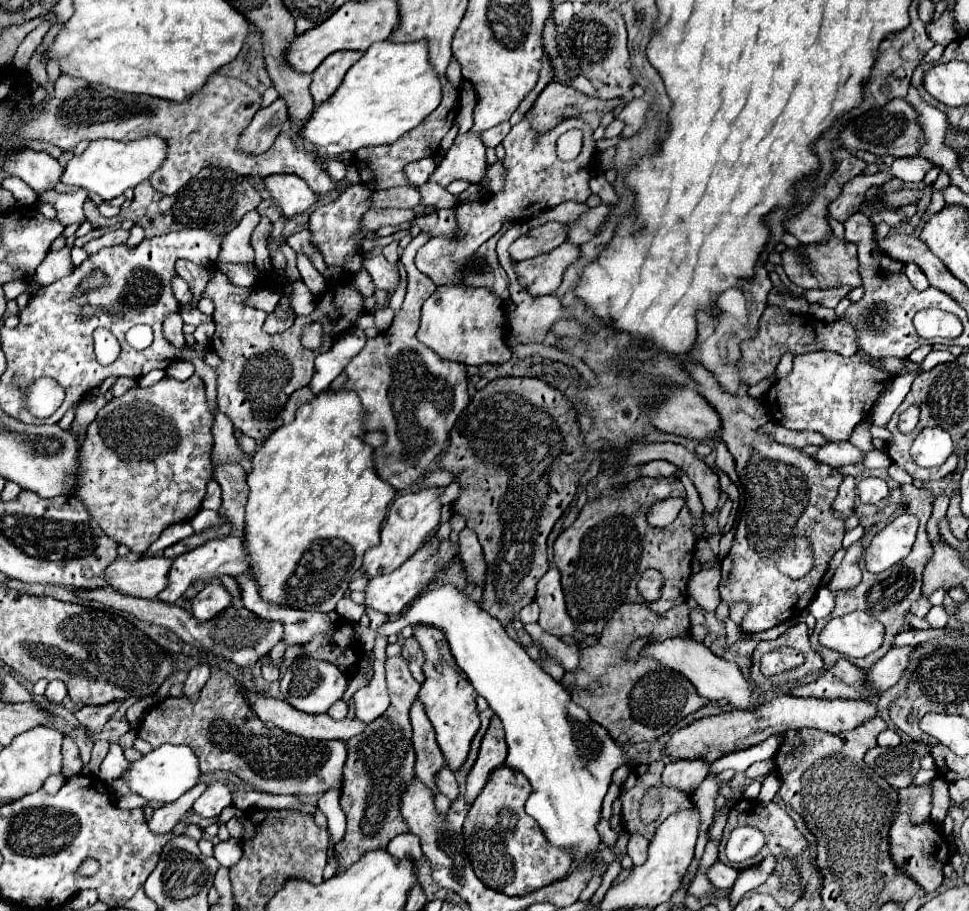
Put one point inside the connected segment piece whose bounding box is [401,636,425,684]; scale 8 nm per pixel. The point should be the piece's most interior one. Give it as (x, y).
(412, 652)

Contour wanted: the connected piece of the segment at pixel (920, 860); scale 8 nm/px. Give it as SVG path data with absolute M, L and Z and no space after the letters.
M903 810L891 826L891 856L921 888L925 888L925 892L933 892L943 882L943 866L949 862L951 852L937 824L911 824L909 812Z

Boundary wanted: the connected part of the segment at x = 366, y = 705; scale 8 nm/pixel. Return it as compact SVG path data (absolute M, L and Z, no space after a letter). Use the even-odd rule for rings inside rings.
M377 634L373 648L375 655L373 678L367 686L359 688L353 696L355 716L365 724L373 722L377 716L381 716L389 708L389 694L387 694L387 684L385 684L386 647L387 636Z

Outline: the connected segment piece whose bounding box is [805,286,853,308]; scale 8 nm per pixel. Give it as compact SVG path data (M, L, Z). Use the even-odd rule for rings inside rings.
M841 286L841 288L833 288L833 290L807 290L805 298L809 302L817 302L821 306L827 308L835 308L839 304L841 298L845 298L853 288L851 286Z

